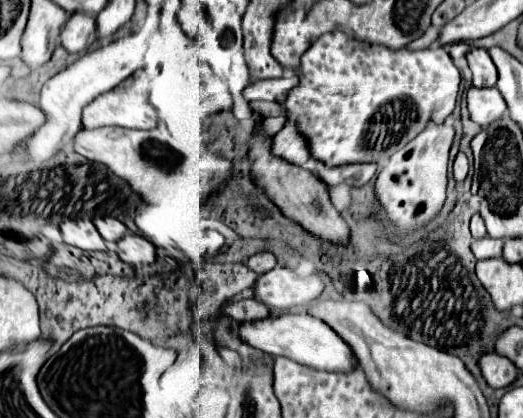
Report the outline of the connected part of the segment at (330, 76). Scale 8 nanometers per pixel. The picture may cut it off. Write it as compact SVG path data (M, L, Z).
M341 30L323 34L309 46L309 50L301 56L297 78L299 84L289 90L283 102L283 112L287 120L295 122L297 132L307 140L311 158L325 166L363 162L381 164L387 156L401 150L407 142L421 134L429 122L445 122L455 108L461 82L459 70L449 58L445 46L431 46L425 50L391 50L383 44L353 40Z

